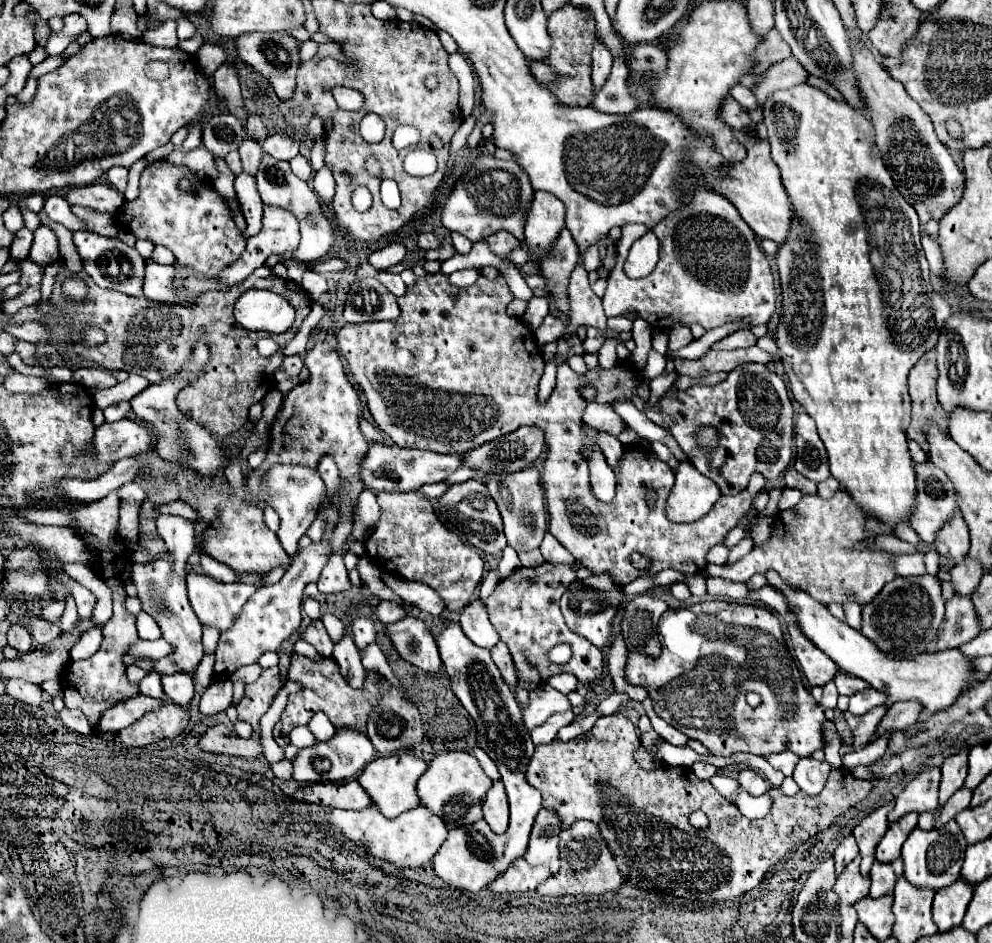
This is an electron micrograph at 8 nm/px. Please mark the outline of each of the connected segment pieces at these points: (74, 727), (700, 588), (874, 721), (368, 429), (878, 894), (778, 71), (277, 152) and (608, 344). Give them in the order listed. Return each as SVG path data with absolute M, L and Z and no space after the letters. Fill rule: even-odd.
M62 710L60 714L62 722L72 730L72 732L78 732L78 734L92 734L92 726L88 722L88 718L80 712L80 710Z
M700 574L686 576L686 584L694 596L704 596L706 594L706 580Z
M884 704L868 710L868 714L862 714L862 716L854 716L848 710L844 712L844 718L846 718L850 730L854 732L854 746L866 744L872 738L874 730L876 730L876 726L878 726L878 722L880 722L880 718L884 714L886 714L886 706Z
M360 416L360 432L366 436L366 440L376 440L376 442L388 442L388 436L384 436L376 426L372 426L364 416Z
M900 858L896 862L890 864L880 864L874 862L872 870L870 870L870 898L882 898L886 894L894 892L896 880L902 876L902 862Z
M786 58L774 66L770 66L764 74L760 84L754 88L756 98L760 98L760 106L764 104L764 98L768 98L768 94L772 94L778 88L790 88L796 86L800 82L806 82L808 72L804 70L804 66L800 66L800 62L796 58Z
M272 134L262 144L264 152L274 156L276 160L292 160L298 156L298 140L288 134Z
M616 338L616 340L606 340L606 342L604 342L604 346L602 346L600 352L598 352L600 366L610 366L612 362L618 360L618 356L616 356L616 342L618 342L618 340L620 340L620 338Z

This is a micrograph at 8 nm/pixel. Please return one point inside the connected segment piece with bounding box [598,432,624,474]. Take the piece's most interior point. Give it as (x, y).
(613, 450)

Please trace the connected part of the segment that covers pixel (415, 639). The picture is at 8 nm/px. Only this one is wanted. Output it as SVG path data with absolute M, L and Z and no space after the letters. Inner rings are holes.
M406 616L400 622L386 626L398 654L420 670L436 672L442 668L442 660L436 648L436 640L426 624L416 616Z

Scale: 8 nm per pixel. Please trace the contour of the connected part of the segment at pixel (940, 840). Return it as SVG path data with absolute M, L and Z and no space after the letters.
M954 820L948 822L946 826L930 830L930 832L916 828L902 846L904 878L916 888L928 888L934 892L948 888L960 878L964 852L966 852L966 842L964 842L964 836L960 834L960 828L956 826Z

